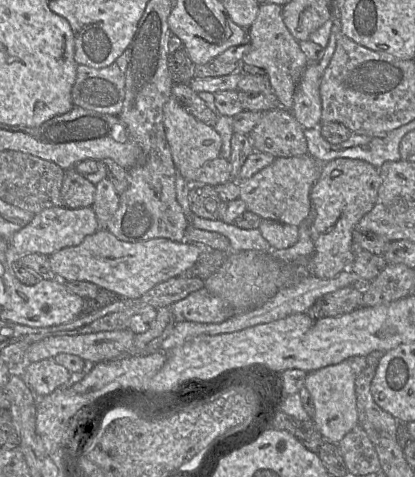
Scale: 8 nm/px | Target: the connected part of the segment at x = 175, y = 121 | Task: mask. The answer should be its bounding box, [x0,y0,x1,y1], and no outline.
[163,97,222,184]

